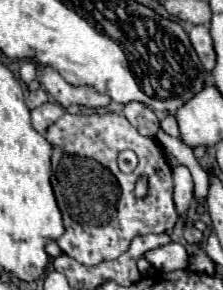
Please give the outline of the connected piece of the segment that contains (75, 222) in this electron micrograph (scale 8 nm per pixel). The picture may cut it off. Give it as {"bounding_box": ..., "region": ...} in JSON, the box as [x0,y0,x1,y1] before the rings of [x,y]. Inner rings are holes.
{"bounding_box":[45,114,179,266],"region":[[[63,114],[55,124],[51,124],[45,132],[45,138],[53,146],[53,174],[57,178],[57,190],[55,198],[59,204],[59,210],[63,214],[65,232],[57,240],[61,250],[75,258],[77,262],[85,266],[95,266],[103,260],[115,260],[119,254],[123,254],[131,240],[135,236],[143,234],[163,234],[169,232],[175,222],[179,220],[179,214],[173,204],[173,180],[171,180],[171,166],[167,164],[167,158],[161,150],[161,146],[153,138],[141,136],[125,116],[119,114]],[[121,150],[133,150],[139,158],[137,168],[131,174],[123,174],[117,168],[117,154]],[[147,174],[151,178],[151,194],[145,198],[137,198],[133,188],[135,180]]]}

